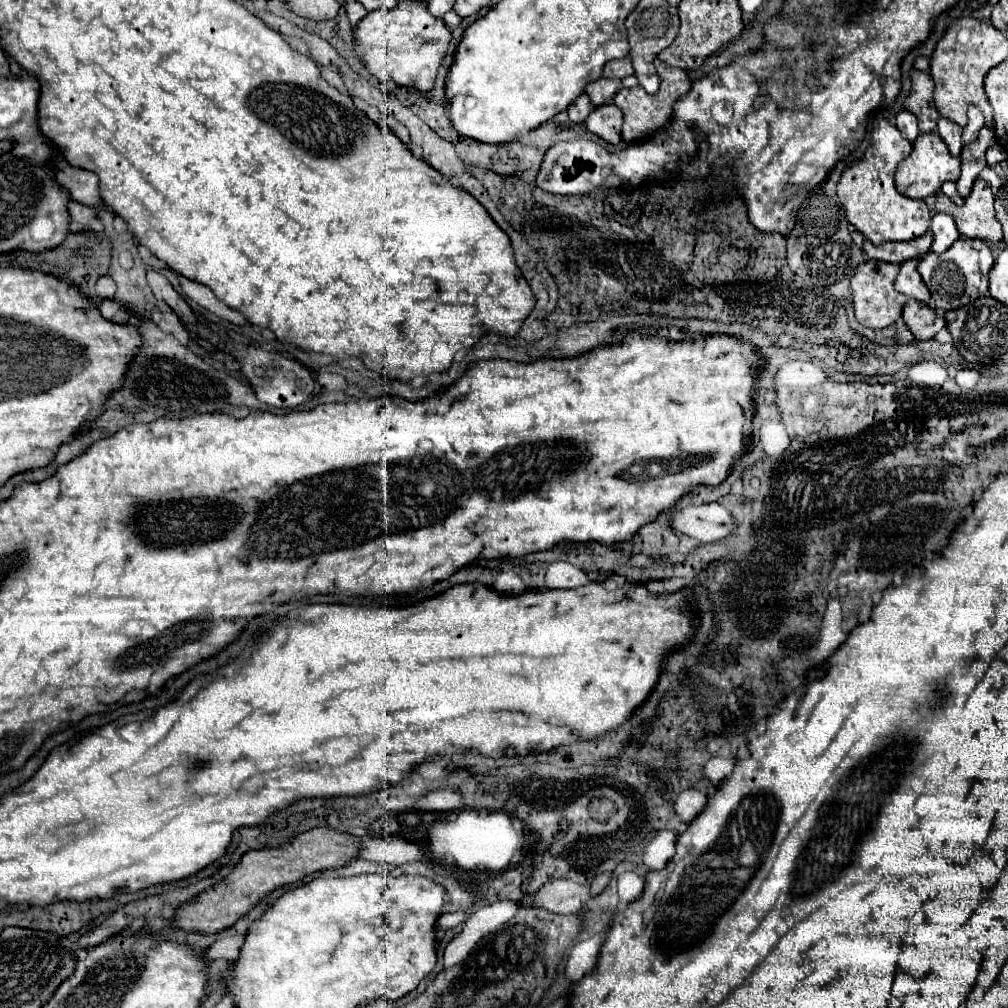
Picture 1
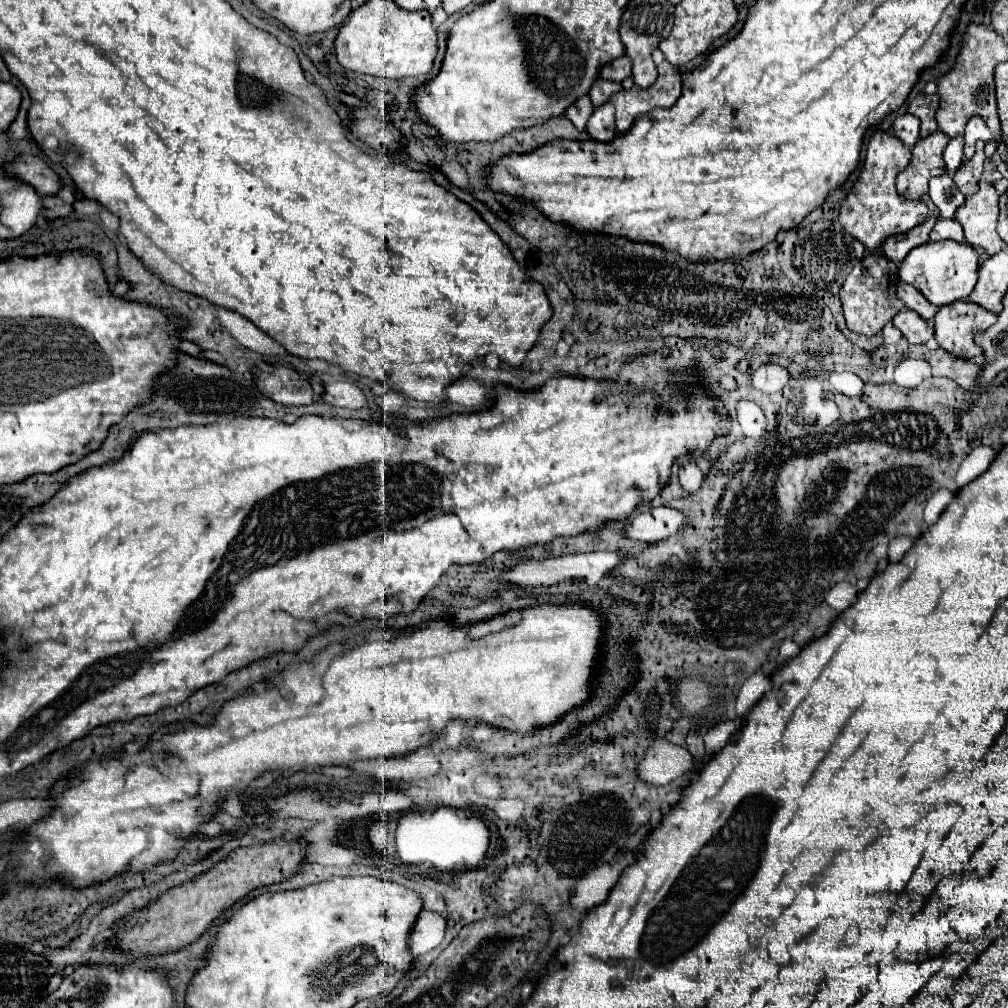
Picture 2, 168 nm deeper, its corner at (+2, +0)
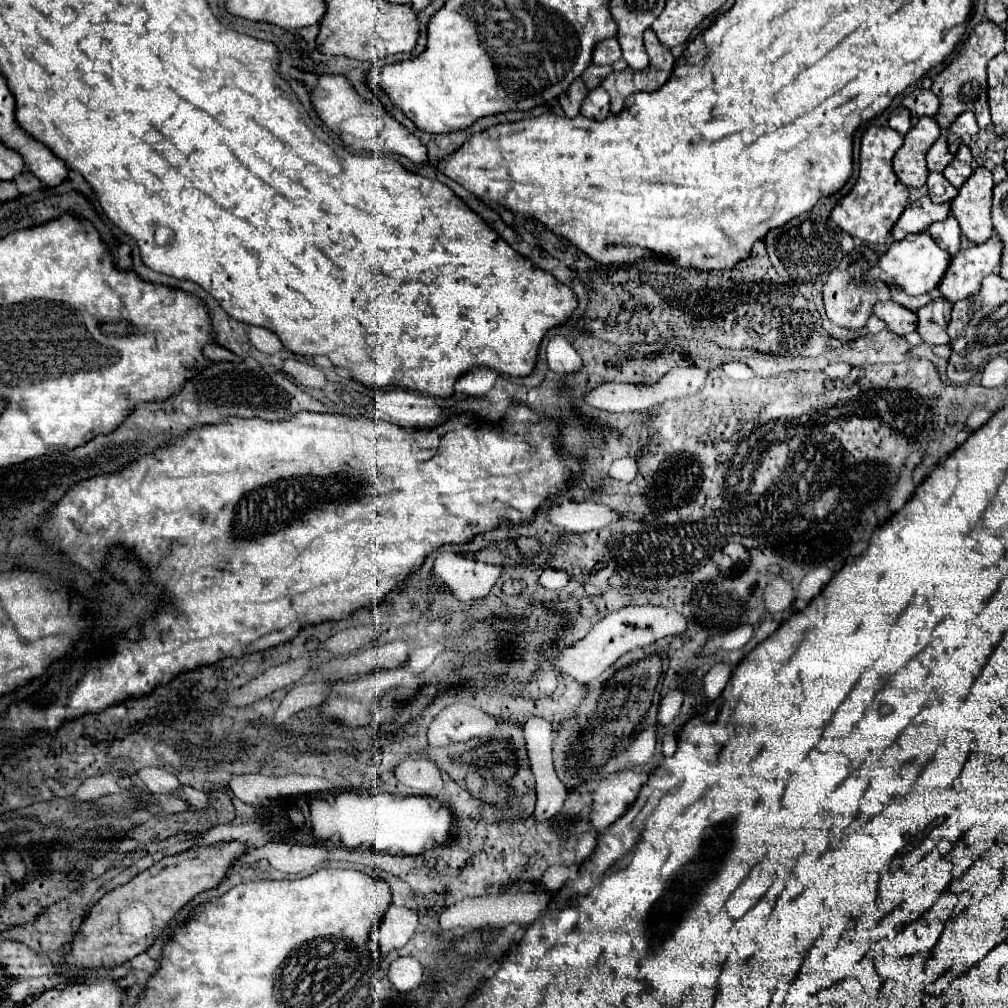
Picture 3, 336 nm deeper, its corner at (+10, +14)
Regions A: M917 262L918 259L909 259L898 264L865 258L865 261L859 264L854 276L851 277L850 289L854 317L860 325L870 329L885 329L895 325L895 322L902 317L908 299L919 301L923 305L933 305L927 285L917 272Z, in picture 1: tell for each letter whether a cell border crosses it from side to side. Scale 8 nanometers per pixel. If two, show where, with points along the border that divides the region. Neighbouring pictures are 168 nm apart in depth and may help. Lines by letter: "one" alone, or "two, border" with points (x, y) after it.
A: two, border (901, 264), (898, 273), (894, 277), (893, 286), (908, 298)

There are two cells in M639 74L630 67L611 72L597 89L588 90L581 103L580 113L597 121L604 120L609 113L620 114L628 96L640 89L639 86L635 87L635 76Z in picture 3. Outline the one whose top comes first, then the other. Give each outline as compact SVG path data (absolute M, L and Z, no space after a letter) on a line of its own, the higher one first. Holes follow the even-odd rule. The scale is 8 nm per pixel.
M628 67L623 71L611 72L602 80L601 86L610 97L610 113L620 114L628 96L639 91L639 86L635 87L635 76L639 74L640 72Z
M603 86L597 89L588 90L583 103L581 103L580 113L591 120L604 120L610 113L610 97Z

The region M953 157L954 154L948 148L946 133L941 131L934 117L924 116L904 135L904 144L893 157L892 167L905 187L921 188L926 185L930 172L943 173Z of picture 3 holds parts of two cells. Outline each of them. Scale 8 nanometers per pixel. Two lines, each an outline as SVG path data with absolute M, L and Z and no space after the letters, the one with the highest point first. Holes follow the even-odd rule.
M924 116L904 135L904 144L893 157L892 167L905 187L921 188L926 185L930 174L926 157L942 133L934 117Z
M942 133L931 148L926 157L927 169L930 172L943 173L948 164L953 160L954 154L951 154L948 148L947 135Z

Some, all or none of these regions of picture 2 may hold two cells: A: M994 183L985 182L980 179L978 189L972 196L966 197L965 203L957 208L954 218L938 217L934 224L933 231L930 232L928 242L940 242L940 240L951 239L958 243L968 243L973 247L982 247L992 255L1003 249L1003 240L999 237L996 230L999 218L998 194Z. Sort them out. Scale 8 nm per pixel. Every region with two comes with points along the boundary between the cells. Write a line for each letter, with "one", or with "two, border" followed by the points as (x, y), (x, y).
A: two, border (953, 219), (962, 228), (964, 242)

